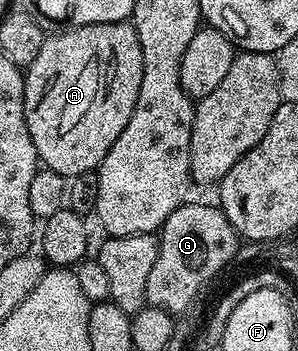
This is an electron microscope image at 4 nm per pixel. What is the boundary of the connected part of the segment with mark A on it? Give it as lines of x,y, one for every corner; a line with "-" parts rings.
125,20
123,22
107,22
106,24
86,24
85,26
68,26
61,34
49,33
44,39
42,48
38,52
38,56
34,56
34,64
30,64
23,71
24,76
24,115
26,116
26,128
30,132
30,140
34,140
34,148
36,149
37,159
47,169
53,170
61,174
66,180
72,179
79,174
93,173
100,165
106,156
106,152
110,152
110,148
114,148
114,140
118,140
118,136
122,136
122,128
126,128
126,123
130,120
130,112
134,112
134,104
138,104
138,88
142,88
142,44
138,44
138,32
132,27
131,21

